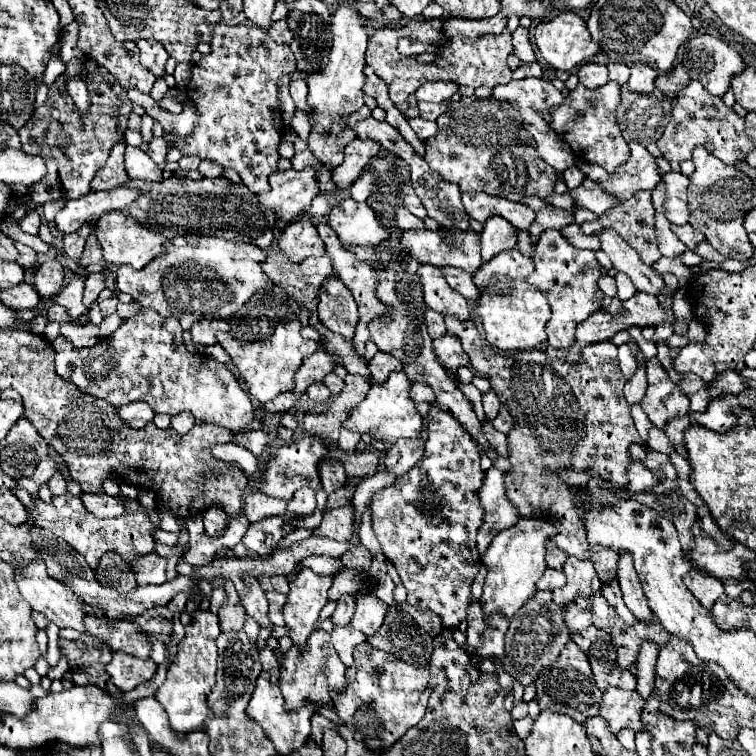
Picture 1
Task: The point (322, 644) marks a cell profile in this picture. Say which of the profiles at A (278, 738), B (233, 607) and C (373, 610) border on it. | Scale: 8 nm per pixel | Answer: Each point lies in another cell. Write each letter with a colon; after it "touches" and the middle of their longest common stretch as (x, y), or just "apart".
A: touches (284, 701)
B: apart
C: apart

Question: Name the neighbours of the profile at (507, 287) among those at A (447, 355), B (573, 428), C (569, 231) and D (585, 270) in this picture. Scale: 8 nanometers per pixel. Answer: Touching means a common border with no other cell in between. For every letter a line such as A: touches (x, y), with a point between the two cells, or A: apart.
A: apart
B: touches (494, 346)
C: apart
D: touches (543, 296)

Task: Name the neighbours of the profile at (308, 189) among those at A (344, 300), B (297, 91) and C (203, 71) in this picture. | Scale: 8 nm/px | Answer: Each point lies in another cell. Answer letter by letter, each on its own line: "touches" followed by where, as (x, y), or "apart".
A: apart
B: apart
C: touches (268, 183)

